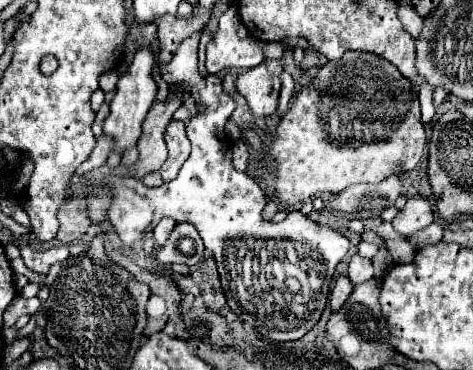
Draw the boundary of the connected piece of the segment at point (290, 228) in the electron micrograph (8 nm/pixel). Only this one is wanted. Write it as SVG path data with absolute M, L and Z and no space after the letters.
M199 31L192 33L180 43L176 57L160 69L166 83L186 85L196 99L198 115L186 125L186 135L192 143L190 157L174 181L162 183L156 189L146 189L140 179L130 177L116 177L116 183L102 179L98 185L112 195L106 217L126 247L144 241L146 233L162 217L172 217L176 223L192 223L204 239L206 249L214 251L228 307L238 319L274 341L302 339L320 321L336 265L348 253L350 243L342 233L314 223L300 211L292 211L280 223L268 223L260 217L266 195L250 175L234 169L232 143L226 143L218 133L230 119L236 103L222 91L218 75L200 77L199 41Z

